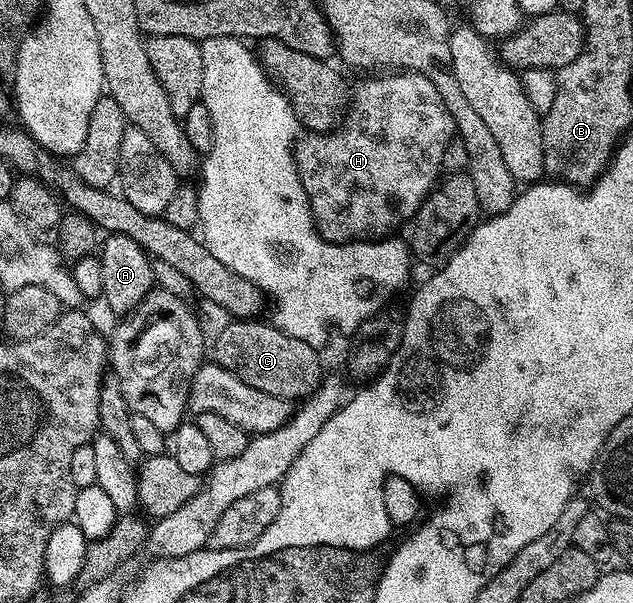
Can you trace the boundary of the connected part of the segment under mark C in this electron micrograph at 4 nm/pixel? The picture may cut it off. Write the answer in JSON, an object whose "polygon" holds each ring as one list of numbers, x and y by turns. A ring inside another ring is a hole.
{"polygon":[[229,319,211,341,211,357,227,371,235,373,243,383,255,387,259,391,267,391,267,395,304,399,317,390,323,380,321,373,321,357,316,348,303,339,291,339,283,331,279,331,271,323,265,325,261,319]]}

